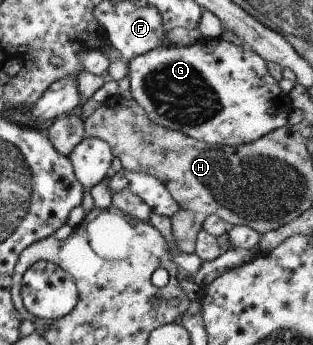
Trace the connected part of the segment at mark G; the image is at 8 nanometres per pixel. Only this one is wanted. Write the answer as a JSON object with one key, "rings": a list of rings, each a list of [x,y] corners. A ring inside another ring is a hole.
{"rings":[[[222,38],[216,39],[198,39],[192,45],[186,45],[182,47],[175,47],[165,43],[164,46],[156,46],[150,51],[143,53],[142,55],[133,57],[128,61],[128,81],[129,90],[132,99],[138,103],[138,105],[146,112],[147,118],[158,124],[159,126],[168,128],[169,130],[176,130],[182,132],[184,135],[190,136],[196,141],[203,141],[209,146],[217,145],[229,145],[236,147],[237,145],[247,144],[262,136],[265,136],[270,131],[281,128],[283,125],[287,124],[288,114],[293,110],[292,101],[290,98],[278,88],[277,81],[274,80],[268,72],[266,72],[266,62],[259,56],[256,55],[250,48],[242,45],[236,46],[231,42],[222,40]]]}

